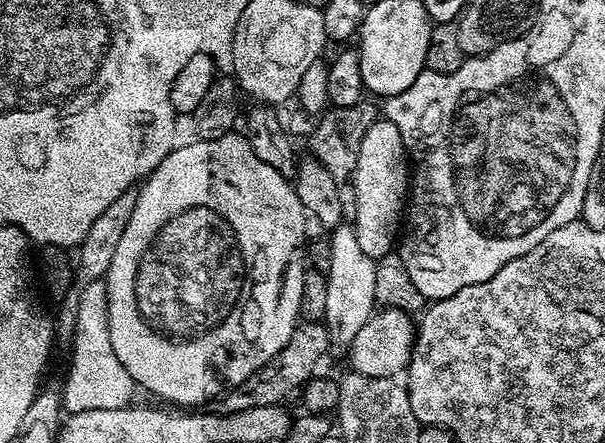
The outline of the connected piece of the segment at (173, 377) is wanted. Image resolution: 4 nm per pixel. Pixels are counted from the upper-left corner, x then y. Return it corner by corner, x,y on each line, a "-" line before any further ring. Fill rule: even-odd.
231,132
219,138
193,140
187,146
175,145
168,156
141,183
138,190
138,206
132,211
124,236
116,247
116,254
108,268
106,295
108,296
108,332
112,336
112,352
116,352
120,364
128,368
135,387
147,390
163,398
163,403
178,408
198,408
201,402
217,399
227,388
239,386
252,372
259,370
292,336
300,321
300,292
304,292
304,276
308,269
304,258
304,220
307,213
296,196
293,185
276,168
268,168
260,156
250,147
241,133

